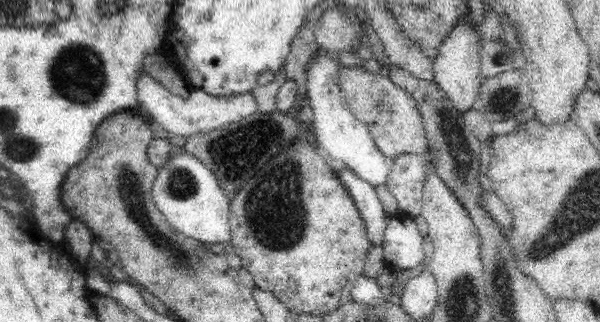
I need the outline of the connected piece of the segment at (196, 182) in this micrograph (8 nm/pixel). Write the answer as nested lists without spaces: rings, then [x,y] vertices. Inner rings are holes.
[[[175,151],[170,160],[157,169],[152,198],[171,227],[187,237],[203,243],[230,241],[230,206],[226,193],[219,187],[215,176],[192,155]]]

